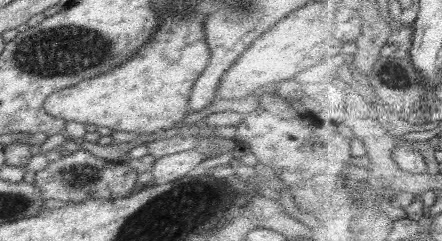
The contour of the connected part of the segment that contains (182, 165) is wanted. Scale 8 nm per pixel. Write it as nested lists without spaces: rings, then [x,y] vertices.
[[[196,150],[176,152],[157,158],[152,165],[150,174],[154,178],[154,184],[166,184],[178,180],[182,176],[191,174],[193,170],[207,157]]]

